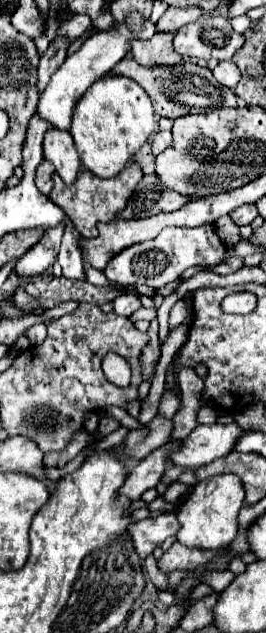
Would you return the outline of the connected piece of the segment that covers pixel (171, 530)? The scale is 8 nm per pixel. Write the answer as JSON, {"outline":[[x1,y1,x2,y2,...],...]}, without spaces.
{"outline":[[161,513,155,519,143,519,133,521,127,527,127,533,131,535,131,541,135,545,135,551,141,559,145,559,149,553,153,553,155,547,163,545,163,541,171,535,177,535,179,521,175,513]]}

